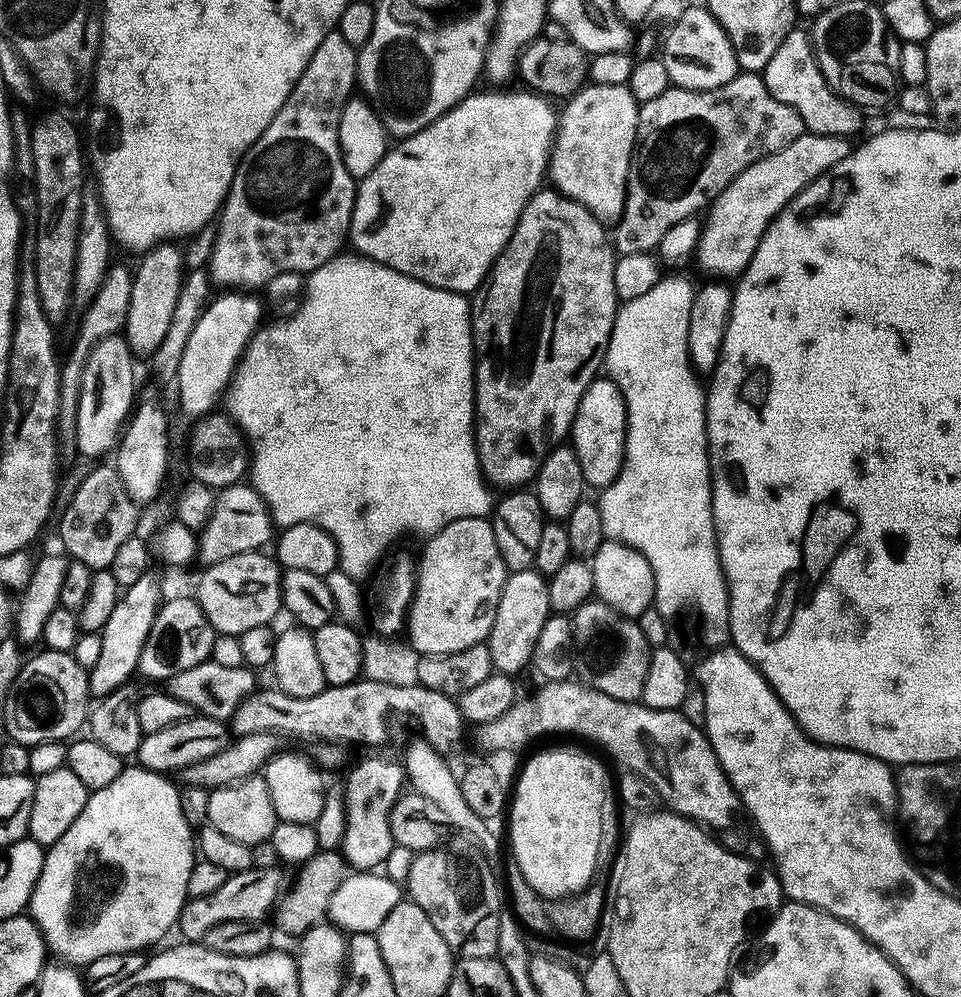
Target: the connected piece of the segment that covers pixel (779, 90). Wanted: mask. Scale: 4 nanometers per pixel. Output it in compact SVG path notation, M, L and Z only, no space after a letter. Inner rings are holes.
M800 26L793 27L792 31L786 34L786 38L782 38L782 46L774 50L774 58L766 62L762 75L766 90L770 90L770 94L774 94L778 102L786 102L786 106L798 110L807 131L823 136L852 138L859 130L861 109L848 100L843 100L828 85L816 56L812 53L809 33L805 29L803 32Z

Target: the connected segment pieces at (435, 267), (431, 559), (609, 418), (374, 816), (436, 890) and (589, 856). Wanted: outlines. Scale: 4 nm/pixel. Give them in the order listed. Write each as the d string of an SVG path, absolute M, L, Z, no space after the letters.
M488 90L492 92L473 91L466 99L453 106L446 114L442 114L430 126L418 130L418 134L405 136L399 142L393 143L384 153L382 162L368 176L359 181L356 190L356 201L352 211L352 227L350 229L350 244L353 244L359 255L376 260L379 264L387 264L388 267L398 270L415 280L421 280L429 284L431 288L441 288L461 294L475 293L477 287L488 279L492 271L492 263L502 254L502 250L510 242L514 234L516 217L530 202L530 198L541 191L546 180L548 170L548 158L558 123L558 112L551 108L545 97L531 91L504 92L508 90Z
M458 518L427 537L425 544L428 545L420 556L420 564L418 560L414 568L414 587L407 605L407 643L421 656L454 654L454 650L485 643L494 625L506 579L491 519Z
M597 378L582 394L576 417L572 423L570 446L576 451L578 466L582 466L585 485L589 489L603 490L618 478L624 465L624 443L628 433L628 411L618 386L607 378Z
M368 760L360 764L342 784L344 793L344 833L339 851L347 867L352 870L376 870L381 867L392 849L390 834L390 810L405 787L405 769L391 768L380 760Z
M444 846L417 852L412 858L406 892L410 900L426 912L436 931L457 957L468 959L497 955L502 888L497 873L495 876L486 865L476 860L460 860L458 853L447 852Z
M540 752L537 756L532 756L524 764L524 769L520 772L520 777L516 780L516 797L512 800L512 848L510 854L518 862L522 874L526 877L526 882L538 890L538 894L549 901L571 898L587 889L593 883L592 875L596 872L596 860L601 859L600 843L606 834L604 828L604 803L608 800L608 776L604 773L604 768L592 756L587 756L584 752Z

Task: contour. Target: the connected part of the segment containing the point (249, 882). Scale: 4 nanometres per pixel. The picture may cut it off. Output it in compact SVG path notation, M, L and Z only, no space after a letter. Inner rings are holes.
M276 868L233 872L228 880L214 894L202 898L189 898L184 901L180 912L178 932L188 942L203 941L206 930L218 926L218 922L240 922L242 920L264 920L276 908L281 895L280 876Z

